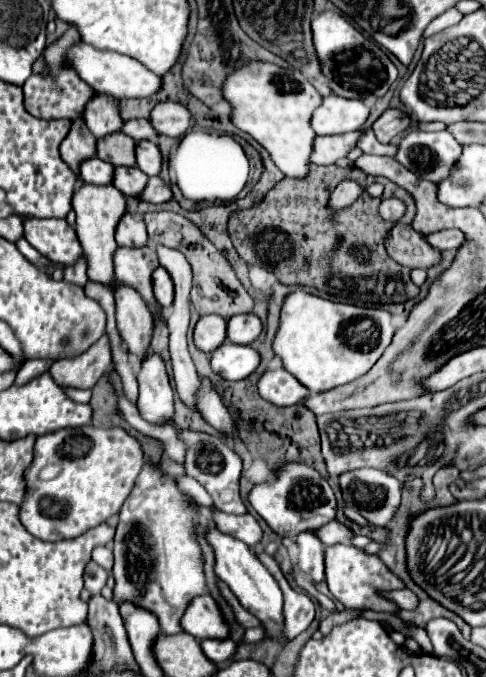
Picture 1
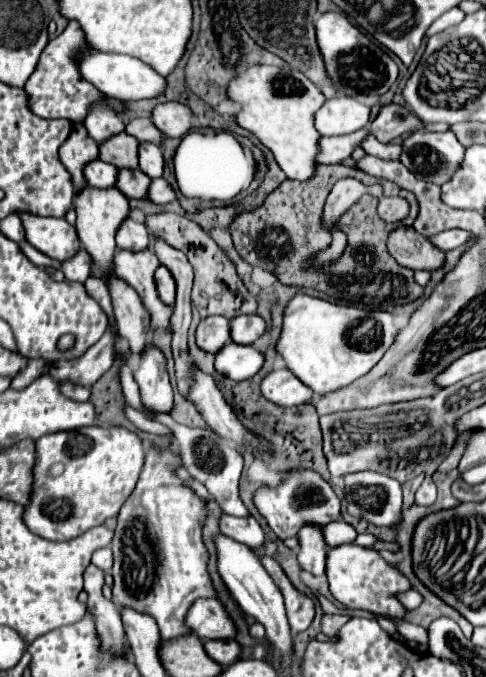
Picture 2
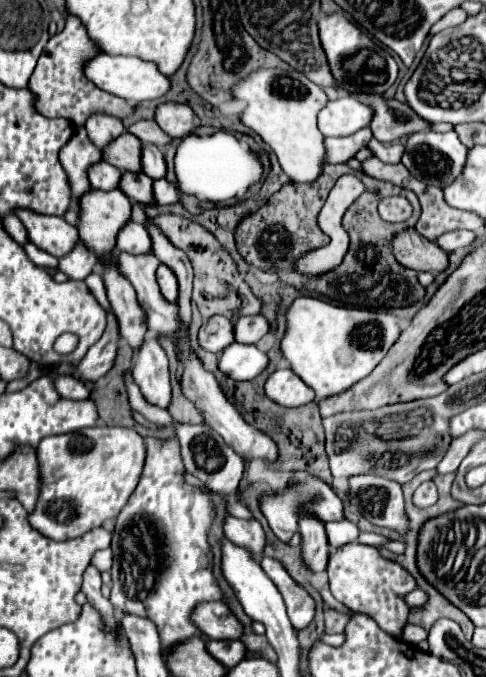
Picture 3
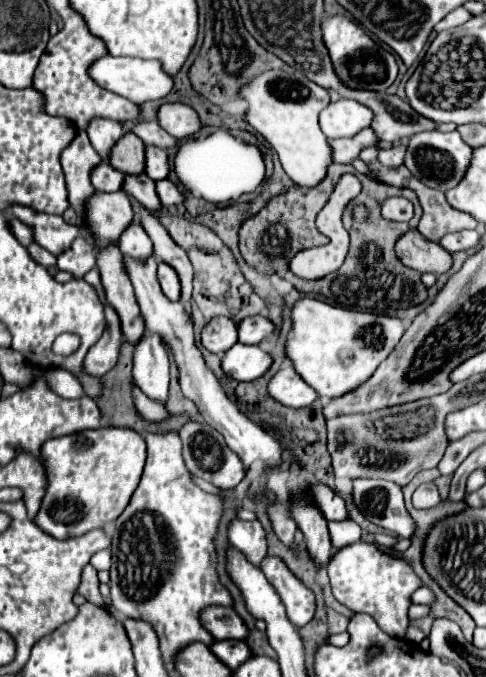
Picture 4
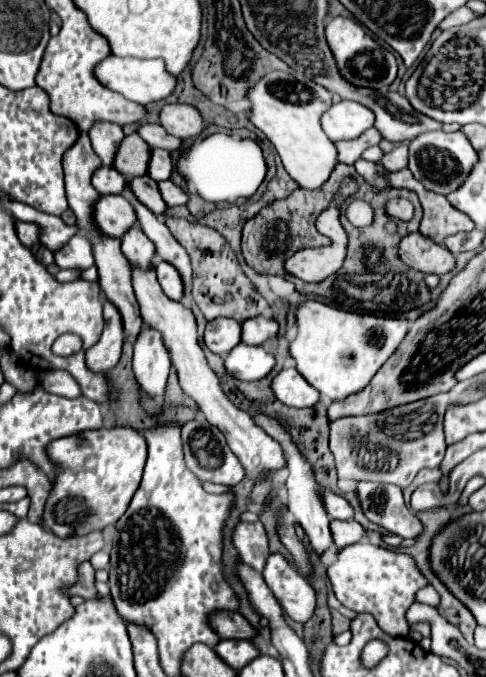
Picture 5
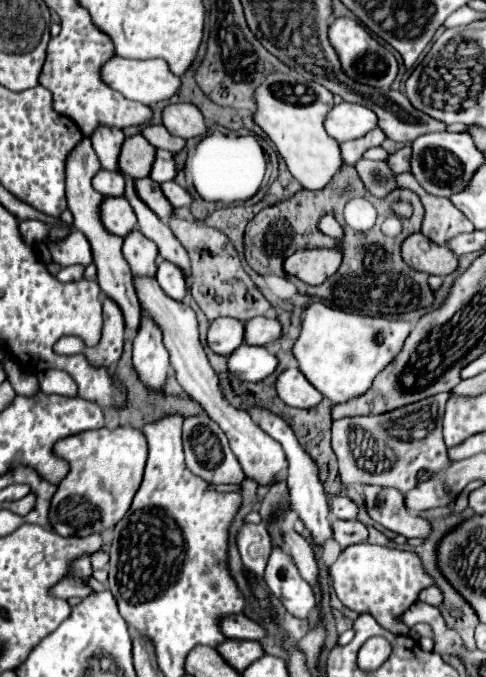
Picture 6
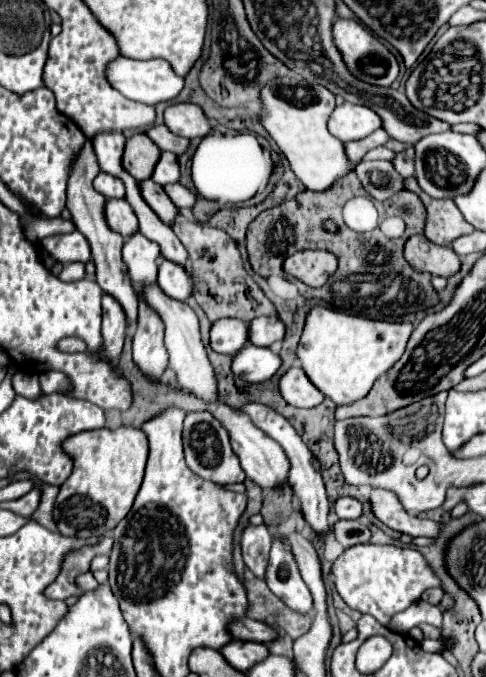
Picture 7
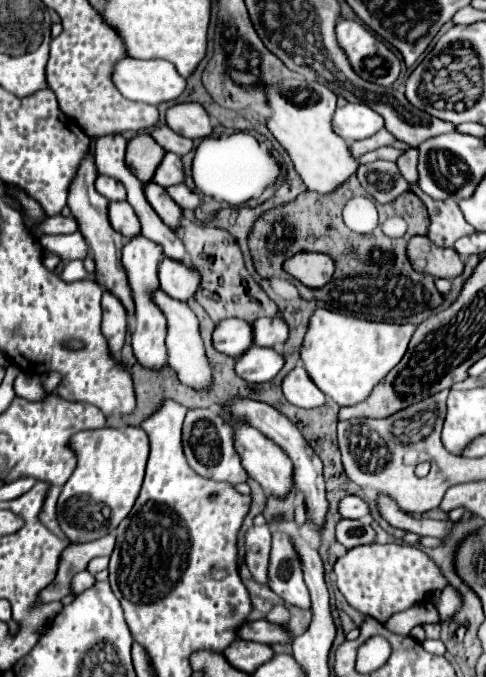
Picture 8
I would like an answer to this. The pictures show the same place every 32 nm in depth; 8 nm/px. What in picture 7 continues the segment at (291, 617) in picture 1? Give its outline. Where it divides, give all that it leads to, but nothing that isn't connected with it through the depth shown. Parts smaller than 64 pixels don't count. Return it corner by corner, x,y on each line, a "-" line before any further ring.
274,536
270,562
266,570
266,584
278,598
282,598
282,602
288,608
296,612
312,610
310,590
298,572
298,564
294,560
292,550
286,544
286,538
282,536

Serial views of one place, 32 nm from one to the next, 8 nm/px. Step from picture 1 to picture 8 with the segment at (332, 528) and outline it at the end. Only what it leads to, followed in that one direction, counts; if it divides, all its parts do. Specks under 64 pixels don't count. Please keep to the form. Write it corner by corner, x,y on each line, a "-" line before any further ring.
340,520
336,526
336,540
346,548
376,542
376,530
366,520

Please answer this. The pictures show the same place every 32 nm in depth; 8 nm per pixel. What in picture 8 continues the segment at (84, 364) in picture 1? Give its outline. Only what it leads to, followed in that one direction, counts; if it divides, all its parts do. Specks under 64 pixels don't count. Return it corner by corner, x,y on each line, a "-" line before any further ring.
108,290
102,294
102,334
108,340
112,356
120,356
120,348
126,336
126,308
122,302

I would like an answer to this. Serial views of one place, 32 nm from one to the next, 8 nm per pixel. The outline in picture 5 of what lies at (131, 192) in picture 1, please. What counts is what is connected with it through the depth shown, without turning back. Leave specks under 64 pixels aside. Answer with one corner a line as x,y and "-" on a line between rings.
142,176
142,178
132,178
130,180
130,188
134,192
134,196
144,204
148,206
156,216
160,216
160,220
166,220
166,212
168,212
168,206
164,206
164,198
160,196
160,190
158,190
158,184
150,178
150,176

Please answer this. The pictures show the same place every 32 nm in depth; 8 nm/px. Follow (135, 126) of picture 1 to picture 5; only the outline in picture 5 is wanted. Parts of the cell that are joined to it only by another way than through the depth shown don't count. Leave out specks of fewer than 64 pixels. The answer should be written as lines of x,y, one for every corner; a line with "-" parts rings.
142,124
142,126
138,128
138,134
140,134
152,148
164,148
164,150
168,150
168,152
182,148
182,140
176,138
176,136
170,136
160,124

